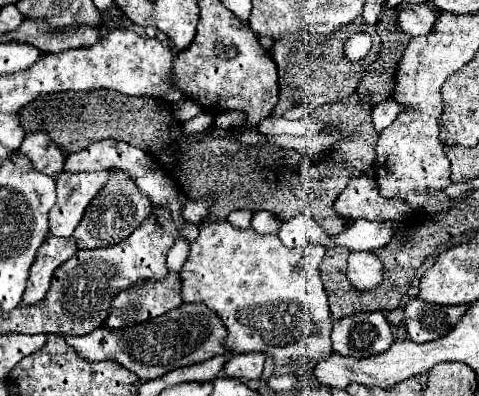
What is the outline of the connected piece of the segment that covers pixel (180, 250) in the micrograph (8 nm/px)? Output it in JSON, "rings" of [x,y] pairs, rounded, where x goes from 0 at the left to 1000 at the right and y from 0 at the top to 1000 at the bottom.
{"rings":[[[365,611],[365,621],[349,641],[349,682],[374,692],[382,682],[390,641],[395,641],[395,616],[390,611]]]}

